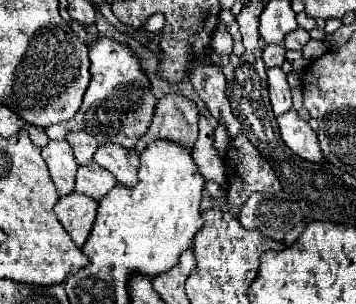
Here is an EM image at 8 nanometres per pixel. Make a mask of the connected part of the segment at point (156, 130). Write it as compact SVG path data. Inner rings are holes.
M165 94L163 98L159 98L155 112L153 112L153 122L145 134L145 138L141 138L141 142L137 142L137 152L141 152L151 140L163 138L163 140L173 140L183 144L185 148L193 148L195 140L197 140L197 120L199 120L199 110L197 104L183 96L183 94Z

